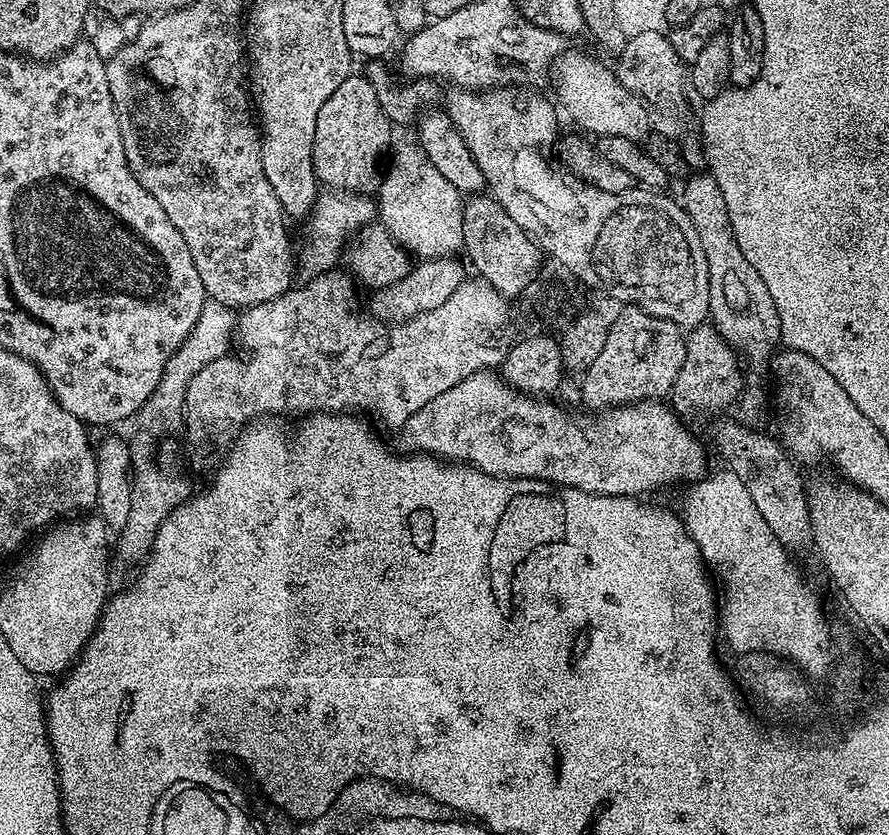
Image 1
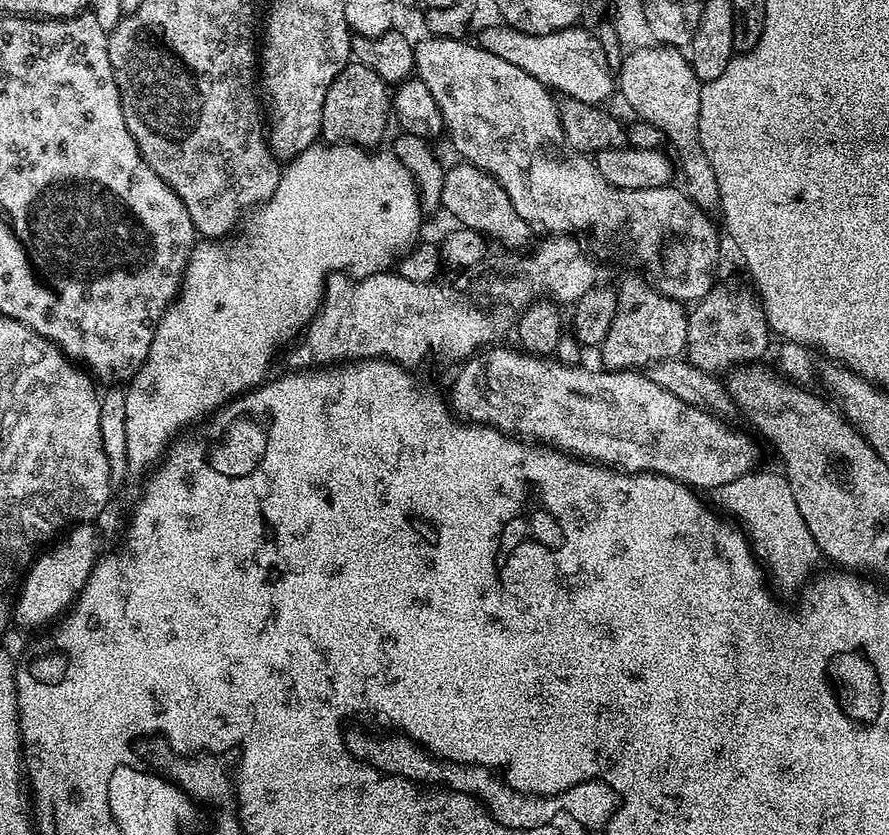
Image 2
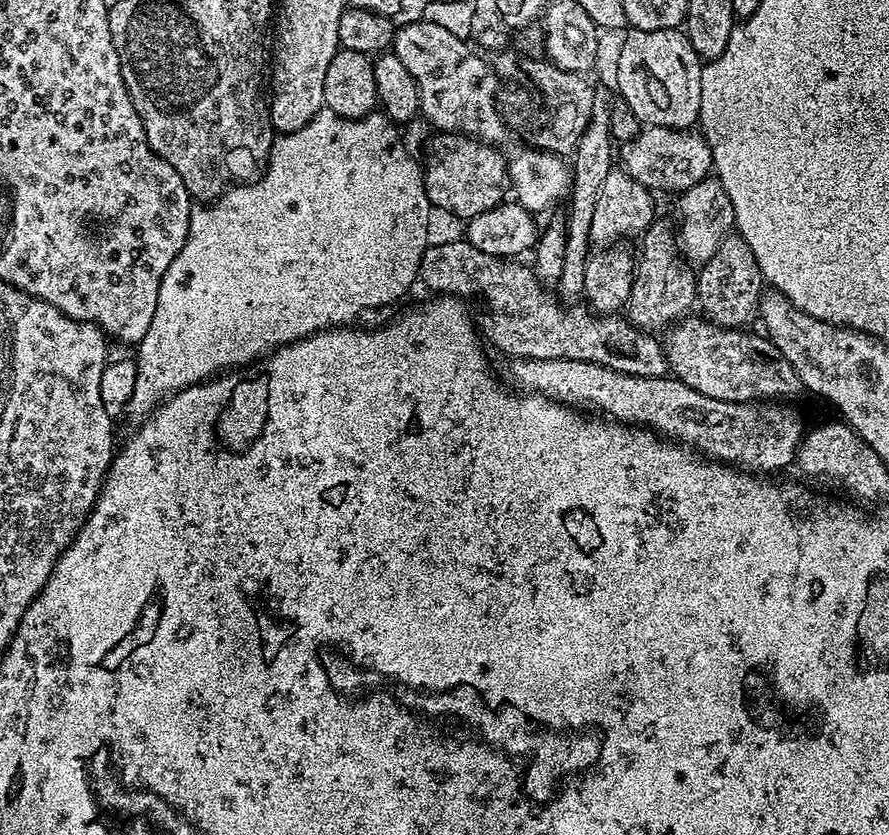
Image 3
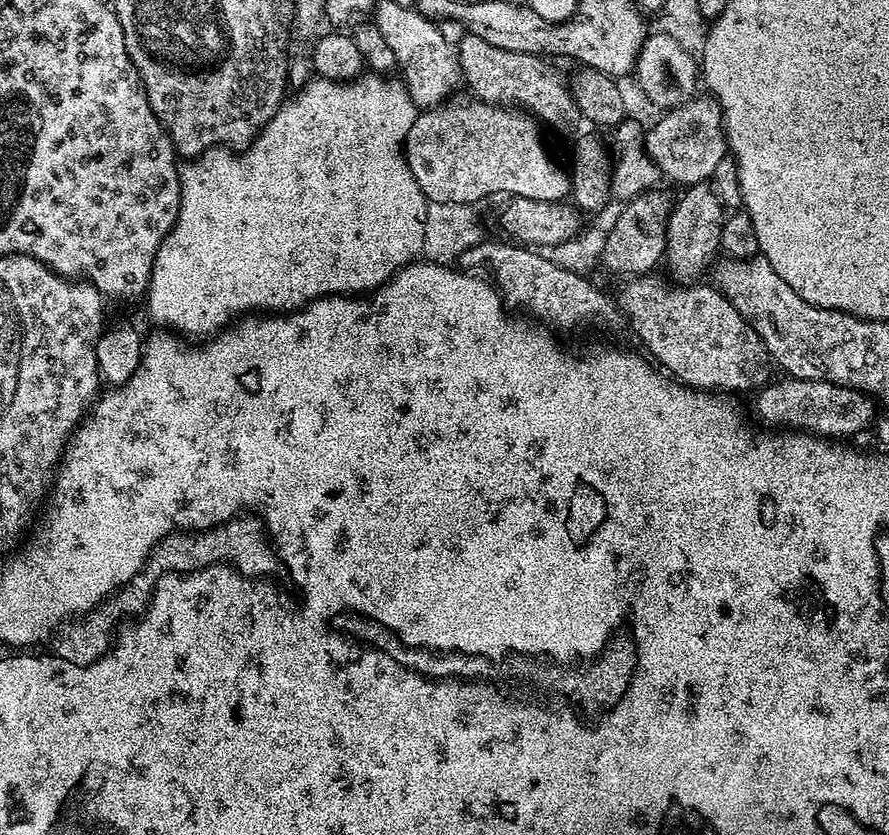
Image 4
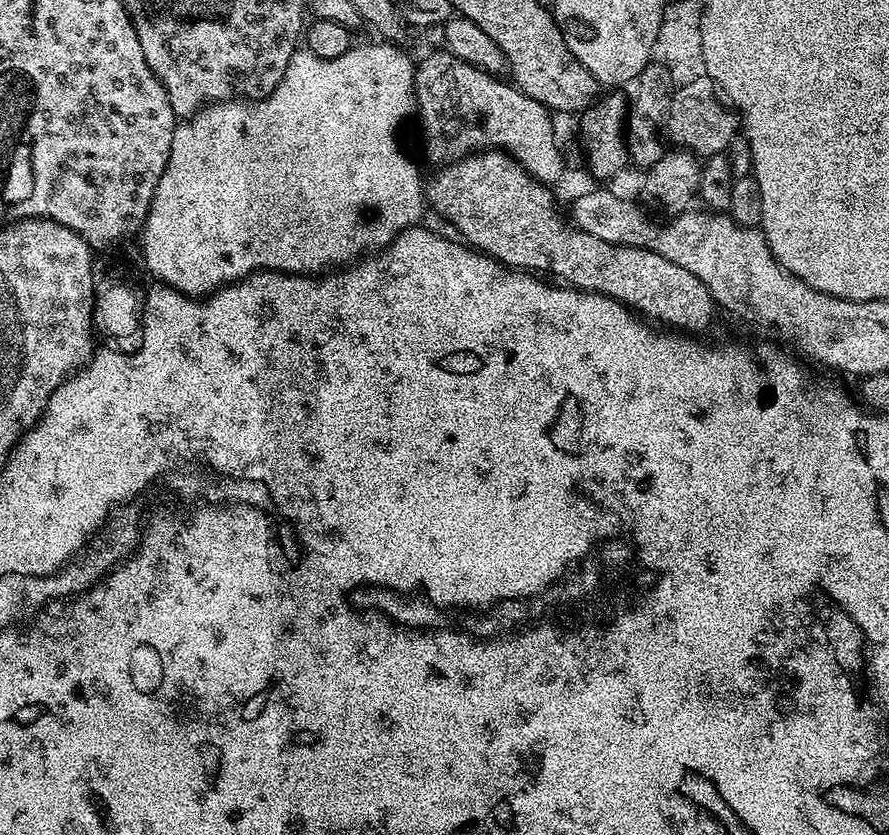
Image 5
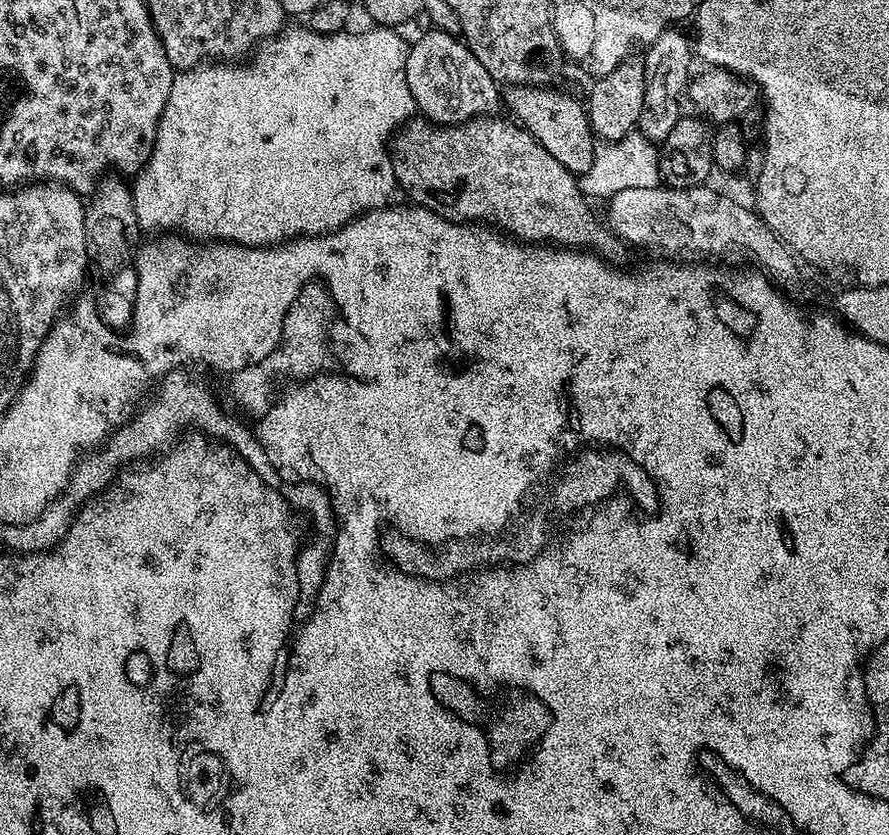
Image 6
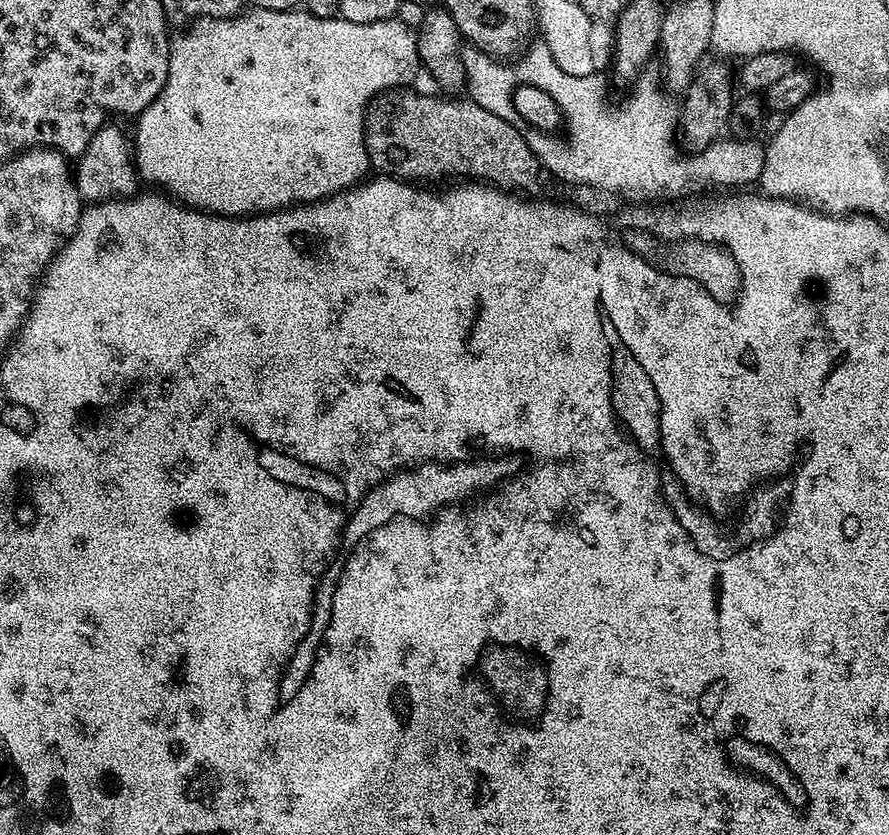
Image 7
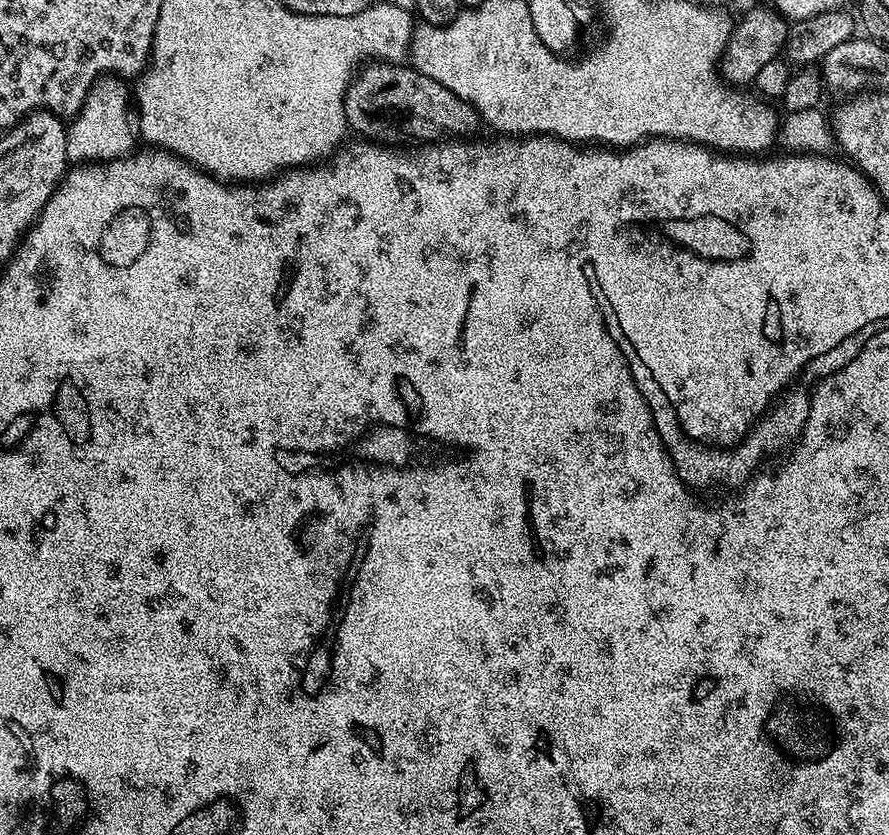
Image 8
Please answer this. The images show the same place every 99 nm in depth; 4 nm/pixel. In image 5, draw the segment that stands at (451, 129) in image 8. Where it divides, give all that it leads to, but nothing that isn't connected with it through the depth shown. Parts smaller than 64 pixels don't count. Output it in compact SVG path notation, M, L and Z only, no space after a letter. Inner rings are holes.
M499 150L474 152L471 156L462 156L451 161L426 180L426 204L444 220L449 220L463 239L475 251L492 256L502 264L517 270L531 270L536 274L553 272L565 285L588 292L600 292L603 296L614 298L618 303L626 305L633 312L660 326L672 330L683 330L688 334L704 334L712 324L712 308L714 301L710 290L690 270L682 270L682 266L670 262L670 258L662 258L649 248L631 248L625 244L602 242L593 234L581 232L567 219L556 216L556 200L552 197L553 189L541 184L523 168L513 156Z

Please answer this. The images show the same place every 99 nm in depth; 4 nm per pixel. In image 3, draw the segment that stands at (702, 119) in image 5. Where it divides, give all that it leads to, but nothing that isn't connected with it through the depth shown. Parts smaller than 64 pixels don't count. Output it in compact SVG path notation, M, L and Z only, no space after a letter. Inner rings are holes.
M645 127L632 140L625 140L618 148L618 164L626 174L653 193L679 194L702 182L713 171L710 146L696 130Z

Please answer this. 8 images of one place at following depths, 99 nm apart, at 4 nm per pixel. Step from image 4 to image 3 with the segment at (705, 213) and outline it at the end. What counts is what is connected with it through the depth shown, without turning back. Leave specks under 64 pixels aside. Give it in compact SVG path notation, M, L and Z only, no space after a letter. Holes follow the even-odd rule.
M656 218L643 233L644 249L638 252L636 281L632 283L626 305L627 319L636 328L653 334L667 330L697 307L697 269L682 255L677 233L661 218Z

